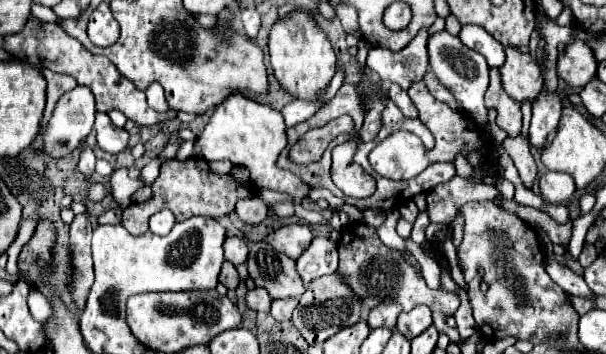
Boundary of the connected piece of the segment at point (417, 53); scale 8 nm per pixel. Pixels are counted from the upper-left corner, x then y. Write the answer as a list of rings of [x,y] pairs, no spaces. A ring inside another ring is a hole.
[[[421,30],[413,42],[399,52],[369,48],[367,66],[379,74],[381,80],[395,80],[395,84],[407,90],[415,80],[421,80],[427,70],[427,38],[429,34]]]

